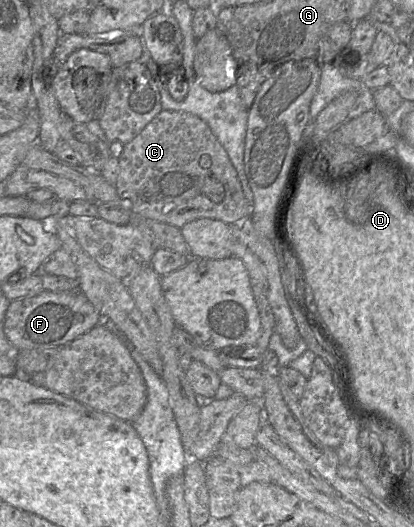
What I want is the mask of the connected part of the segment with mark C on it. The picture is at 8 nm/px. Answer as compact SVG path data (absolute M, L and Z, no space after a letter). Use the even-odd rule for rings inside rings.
M162 110L133 140L123 145L118 160L119 175L114 185L117 189L119 197L124 201L130 202L131 212L134 215L139 215L157 222L170 224L178 228L182 228L185 224L200 218L216 219L229 225L234 225L245 220L246 218L251 217L253 205L248 203L243 194L242 185L239 181L238 174L231 163L227 152L215 137L208 124L196 115L186 112Z

